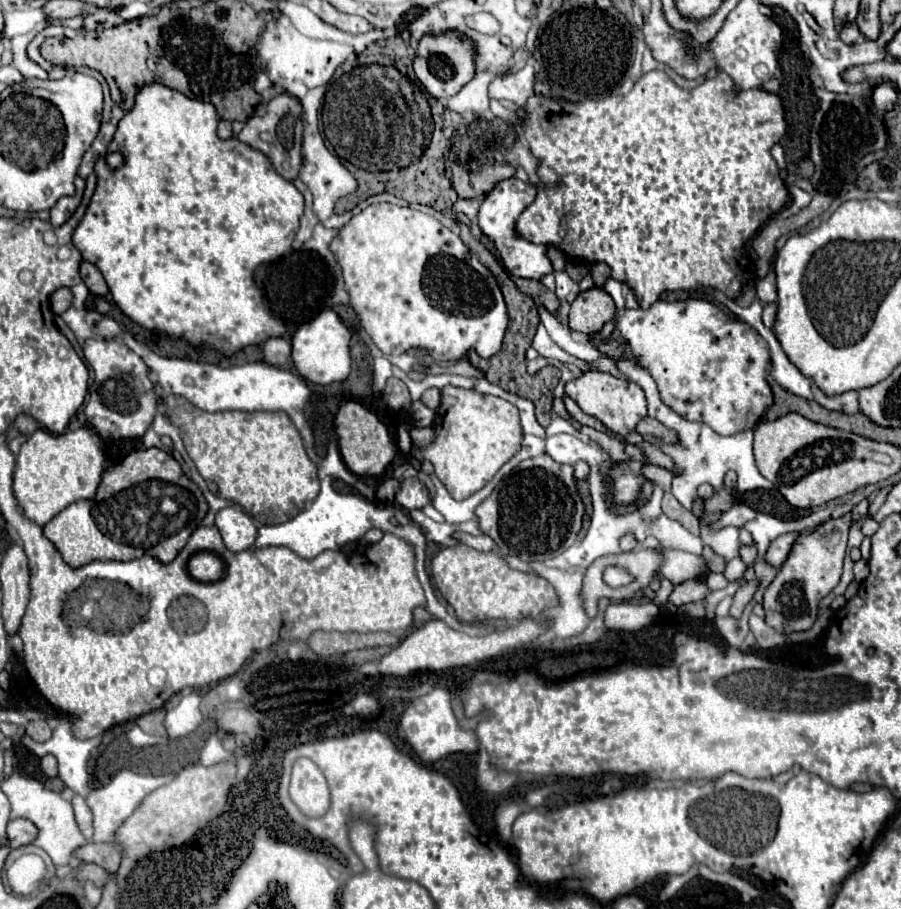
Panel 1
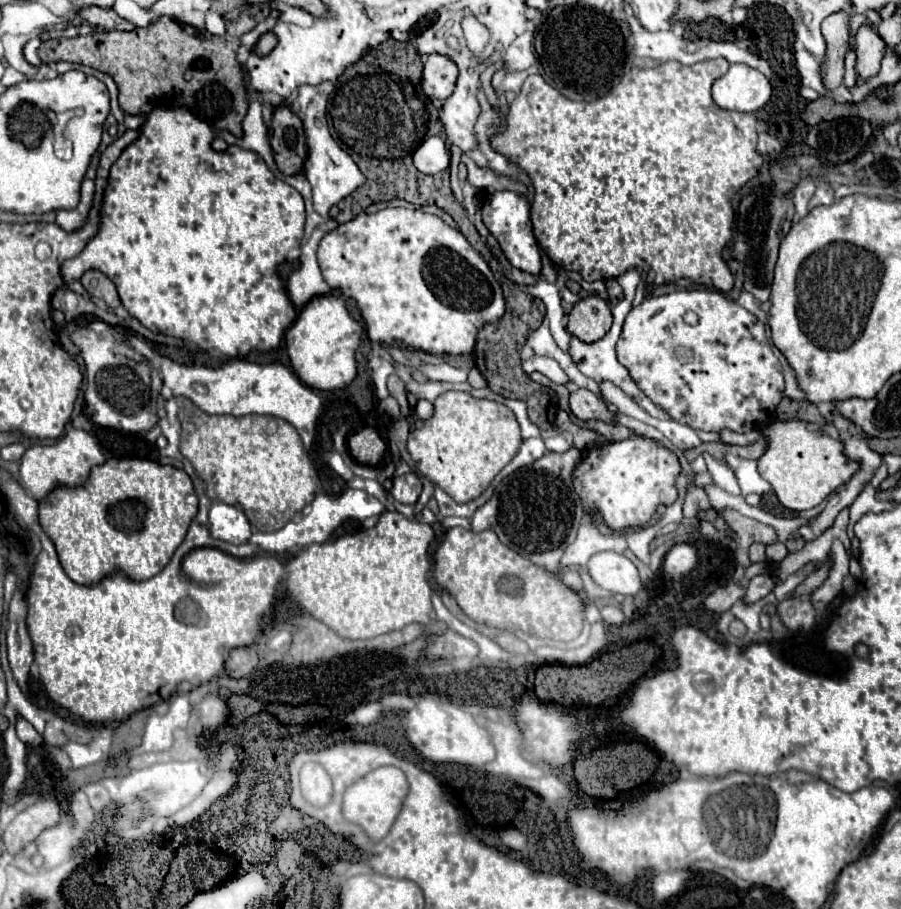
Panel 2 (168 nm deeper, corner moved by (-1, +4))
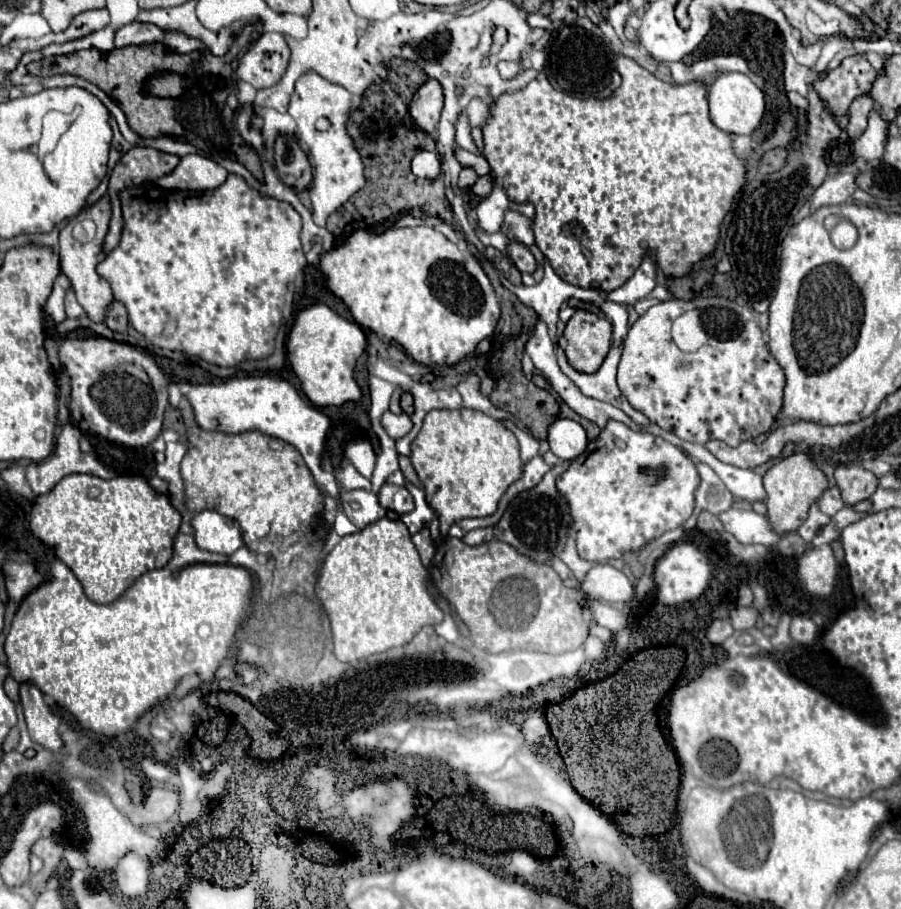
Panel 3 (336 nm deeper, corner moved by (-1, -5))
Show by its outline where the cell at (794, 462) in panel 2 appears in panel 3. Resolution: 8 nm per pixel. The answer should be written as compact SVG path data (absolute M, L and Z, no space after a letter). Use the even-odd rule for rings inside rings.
M795 453L787 459L781 459L777 465L773 465L765 477L765 491L767 491L767 521L775 533L793 533L801 527L801 523L807 519L807 509L813 501L817 501L823 491L827 489L827 479L821 473L821 469L801 453Z

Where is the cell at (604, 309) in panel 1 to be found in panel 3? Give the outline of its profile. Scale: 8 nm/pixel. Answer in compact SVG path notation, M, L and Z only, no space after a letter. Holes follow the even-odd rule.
M577 309L569 319L563 337L567 339L565 355L579 373L595 373L611 347L611 325L605 317Z

